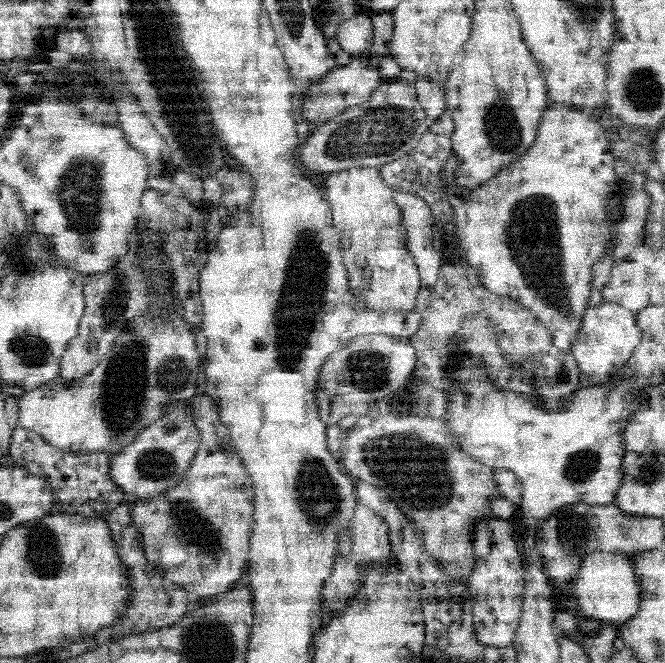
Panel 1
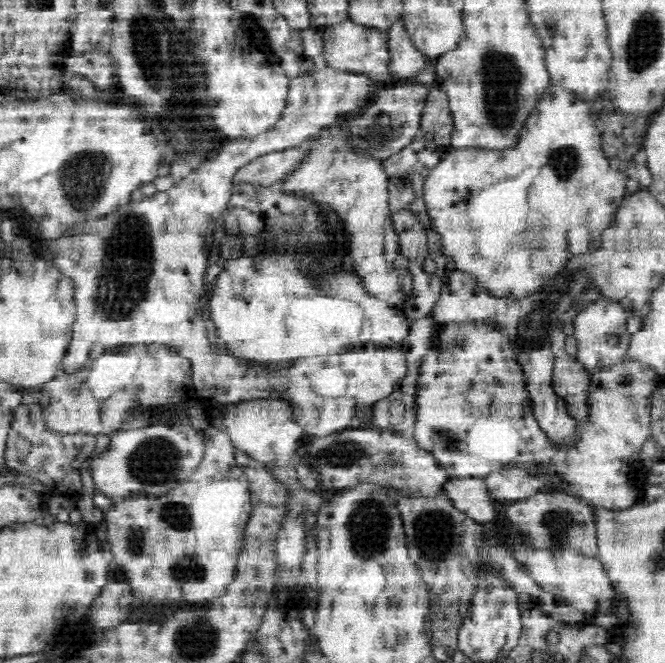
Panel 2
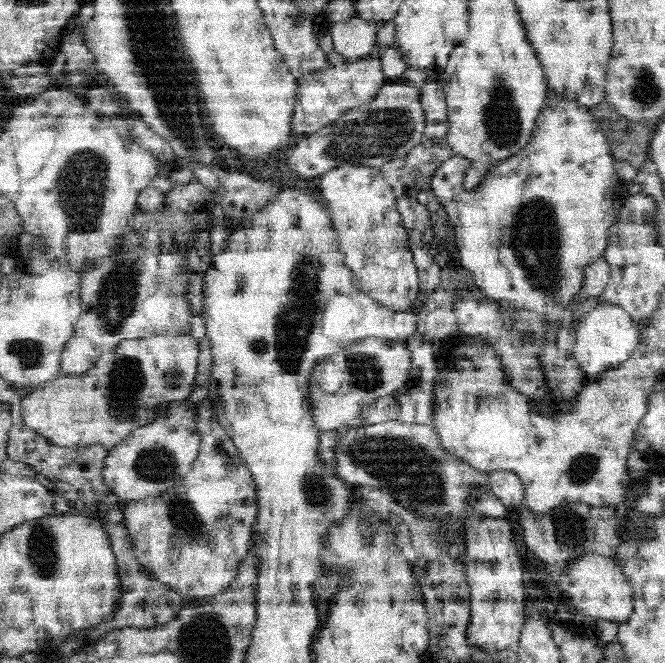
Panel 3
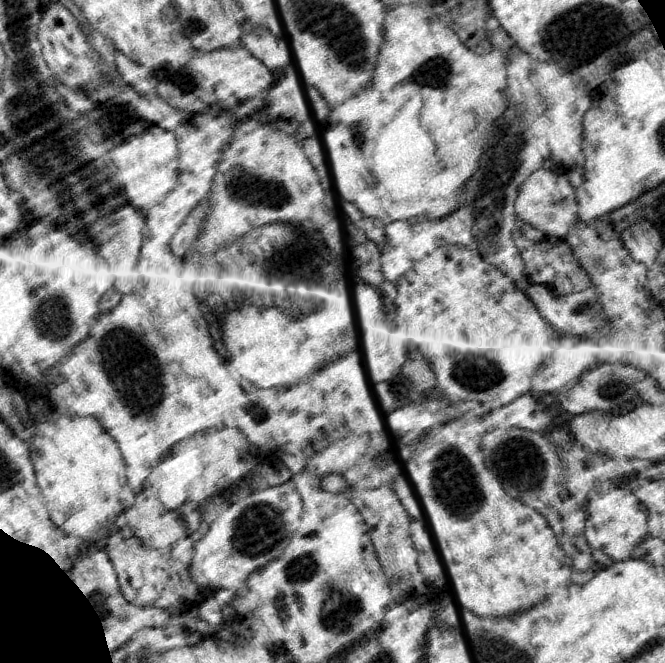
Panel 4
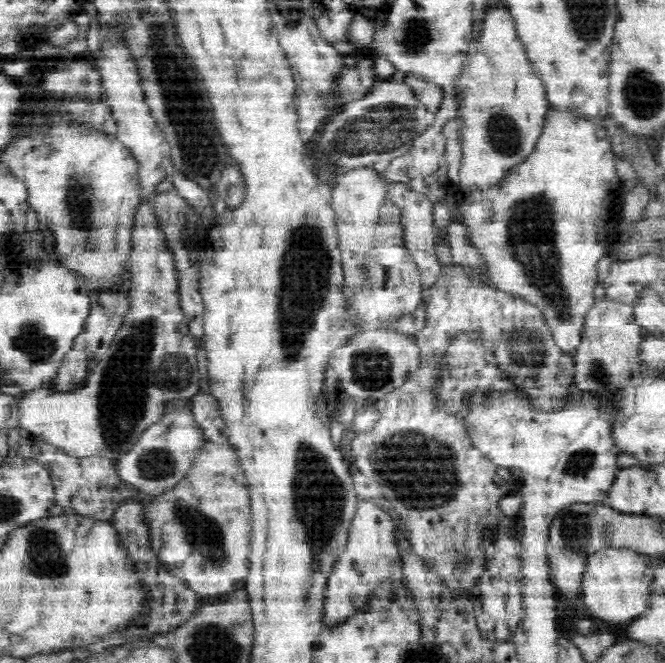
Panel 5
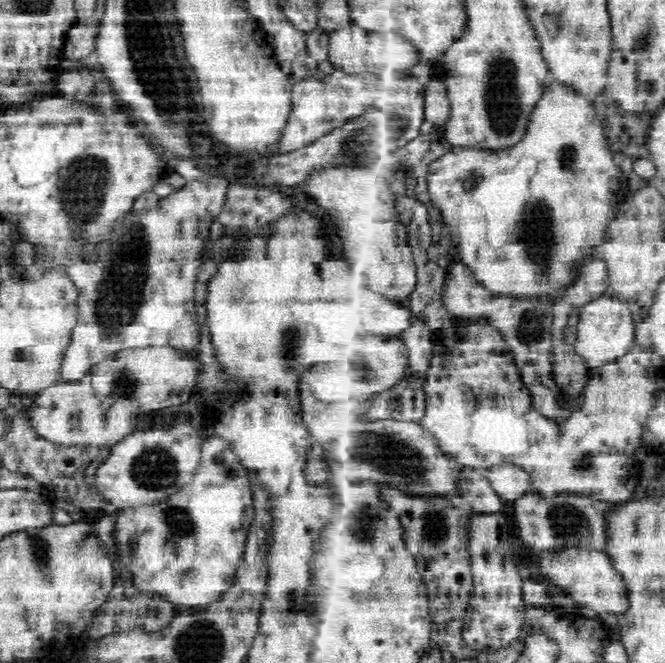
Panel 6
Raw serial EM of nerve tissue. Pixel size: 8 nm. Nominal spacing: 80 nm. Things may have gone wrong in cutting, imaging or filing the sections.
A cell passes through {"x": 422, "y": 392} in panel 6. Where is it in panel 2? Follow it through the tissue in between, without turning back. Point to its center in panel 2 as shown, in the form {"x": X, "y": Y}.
{"x": 636, "y": 252}

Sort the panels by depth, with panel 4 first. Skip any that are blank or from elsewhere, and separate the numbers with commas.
4, 2, 6, 3, 1, 5

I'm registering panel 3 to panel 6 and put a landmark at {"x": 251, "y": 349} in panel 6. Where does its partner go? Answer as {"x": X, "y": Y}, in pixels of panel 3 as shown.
{"x": 252, "y": 343}

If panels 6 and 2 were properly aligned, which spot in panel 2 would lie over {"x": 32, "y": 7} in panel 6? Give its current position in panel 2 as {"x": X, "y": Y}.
{"x": 33, "y": 1}

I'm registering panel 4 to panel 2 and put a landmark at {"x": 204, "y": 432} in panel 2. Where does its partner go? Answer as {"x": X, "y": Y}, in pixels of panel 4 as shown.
{"x": 287, "y": 480}

